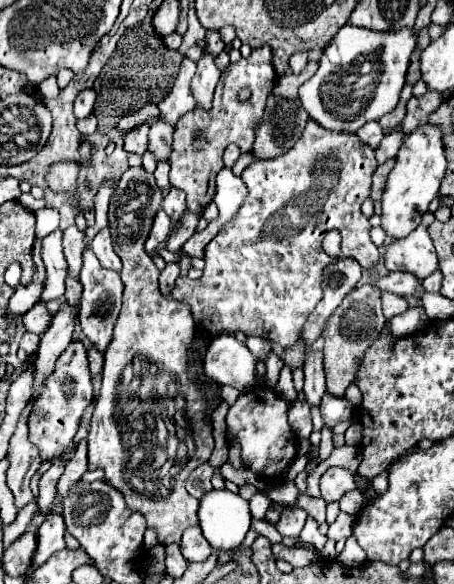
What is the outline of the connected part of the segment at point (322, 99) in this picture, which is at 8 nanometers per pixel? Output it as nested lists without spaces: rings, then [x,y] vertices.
[[[344,25],[322,51],[318,71],[298,91],[310,119],[330,131],[356,133],[364,123],[378,121],[384,113],[394,111],[406,83],[406,71],[414,47],[416,37],[412,29],[374,33],[370,29]]]

